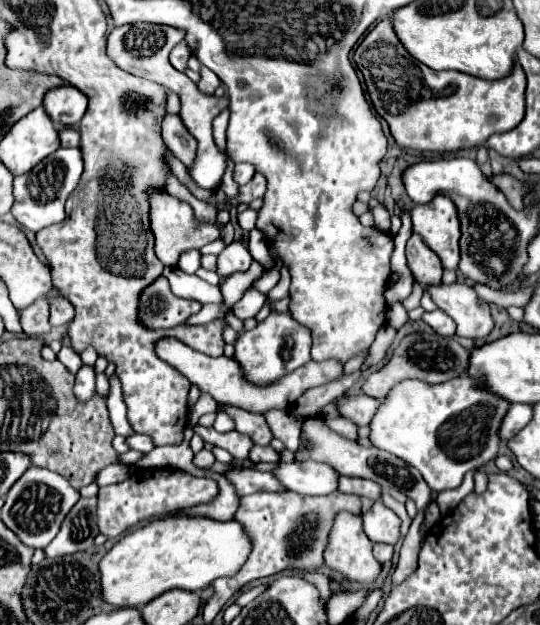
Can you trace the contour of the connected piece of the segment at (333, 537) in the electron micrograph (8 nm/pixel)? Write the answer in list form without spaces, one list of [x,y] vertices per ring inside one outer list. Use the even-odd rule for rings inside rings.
[[[342,512],[338,514],[338,518],[334,518],[328,546],[324,550],[324,560],[328,568],[340,572],[350,582],[360,582],[362,586],[374,586],[382,568],[380,562],[372,556],[372,542],[362,530],[362,516],[350,512]]]

